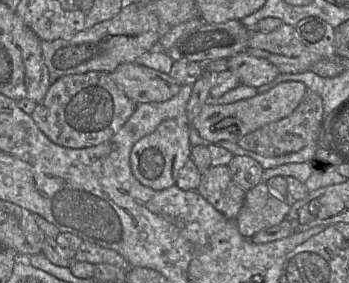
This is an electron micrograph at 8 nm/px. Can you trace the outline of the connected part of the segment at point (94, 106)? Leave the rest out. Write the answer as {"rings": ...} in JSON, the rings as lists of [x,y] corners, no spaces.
{"rings":[[[91,71],[57,79],[30,116],[53,143],[78,149],[108,141],[128,121],[135,108],[136,104],[118,88],[111,73]]]}

